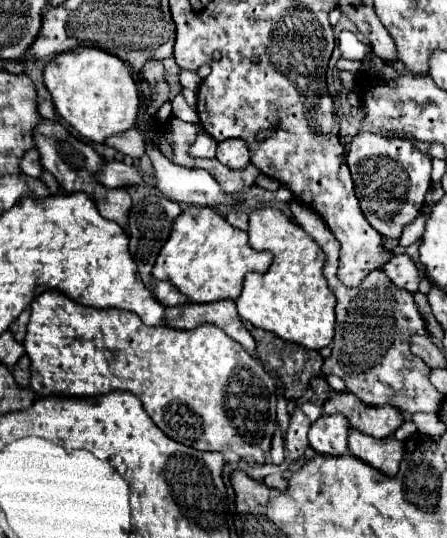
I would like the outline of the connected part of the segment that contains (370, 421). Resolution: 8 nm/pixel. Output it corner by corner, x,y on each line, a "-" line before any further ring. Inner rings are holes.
334,392
324,404
324,412
326,414
340,412
348,418
352,428
376,438
392,436
404,424
404,416
398,408
388,408
388,406
368,408
368,404
356,400
352,392
342,392
342,394

